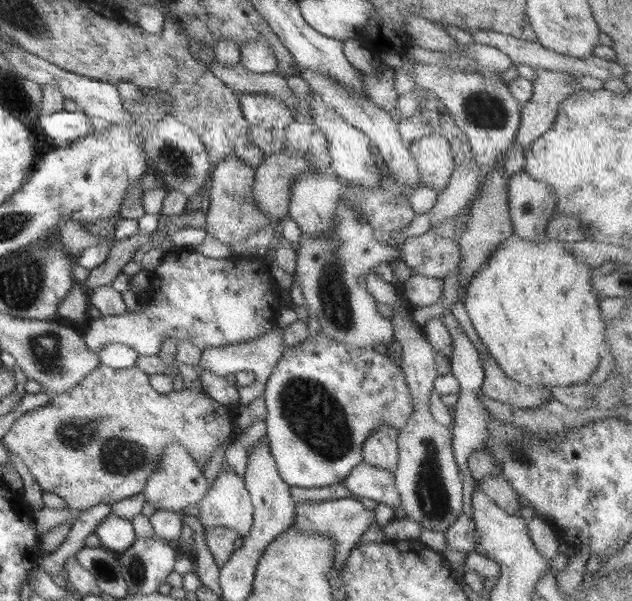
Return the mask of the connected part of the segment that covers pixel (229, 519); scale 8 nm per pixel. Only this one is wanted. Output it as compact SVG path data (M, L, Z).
M223 461L222 466L220 476L218 476L214 483L209 484L208 494L198 502L201 513L196 517L200 519L203 526L227 527L228 529L235 530L239 537L245 541L253 525L251 494L245 488L244 478L240 478L236 473L230 471L225 465L225 461Z

